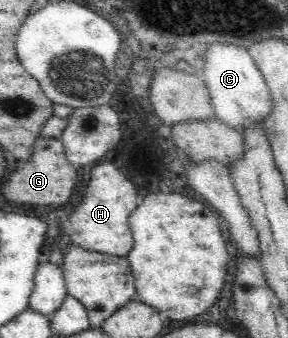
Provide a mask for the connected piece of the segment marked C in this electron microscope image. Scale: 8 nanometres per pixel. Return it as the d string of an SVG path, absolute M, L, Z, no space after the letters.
M217 41L205 46L207 49L203 51L205 61L202 77L205 78L205 88L209 92L214 115L239 132L247 129L249 121L263 125L264 119L271 111L272 95L248 48L244 45Z

